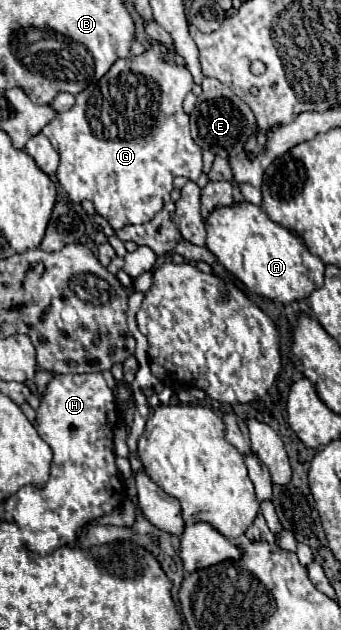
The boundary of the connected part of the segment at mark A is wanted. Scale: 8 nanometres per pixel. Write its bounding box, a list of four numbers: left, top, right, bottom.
[205,201,323,303]

